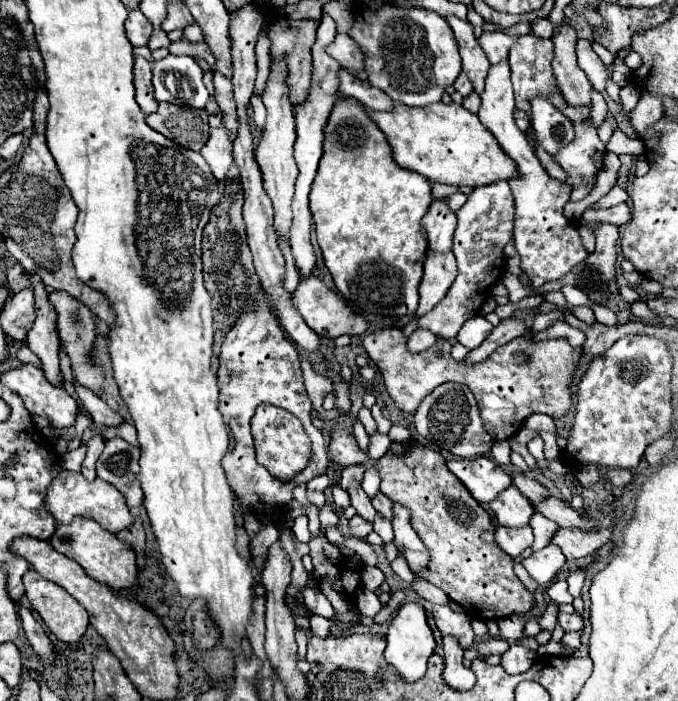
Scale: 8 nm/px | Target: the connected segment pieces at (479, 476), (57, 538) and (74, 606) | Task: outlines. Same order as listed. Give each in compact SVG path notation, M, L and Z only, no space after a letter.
M488 456L470 460L448 460L448 470L462 480L462 484L484 508L488 508L492 498L496 498L512 484L508 472Z
M78 516L70 524L56 526L56 530L48 542L54 546L54 550L58 550L64 556L74 558L78 564L82 564L88 576L92 576L98 582L108 584L112 590L122 590L122 588L130 588L136 584L138 568L136 568L134 550L128 544L120 542L108 530L102 530L102 526L98 526L98 522L94 522L92 518Z
M28 570L24 574L24 586L26 586L26 596L28 596L30 604L42 616L42 620L52 630L52 634L56 634L58 640L62 640L66 644L74 644L74 642L78 642L84 636L84 632L86 632L88 624L90 624L90 614L88 614L88 610L76 598L72 598L58 584L48 582L46 578L42 578L36 570Z

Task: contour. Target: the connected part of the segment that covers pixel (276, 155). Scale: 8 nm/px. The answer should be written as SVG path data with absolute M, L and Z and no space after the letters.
M274 62L264 94L262 94L262 102L266 106L268 118L266 118L266 126L262 132L262 140L258 144L256 150L256 162L260 166L262 172L262 180L264 180L264 190L270 196L272 204L274 204L274 230L280 234L280 242L290 244L290 230L292 230L292 210L290 210L290 202L294 196L294 182L298 176L298 168L292 156L292 146L296 140L296 132L294 132L294 108L288 100L288 88L284 84L286 78L286 64L284 62Z

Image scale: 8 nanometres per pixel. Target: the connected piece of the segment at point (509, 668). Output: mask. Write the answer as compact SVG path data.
M514 644L514 646L510 646L508 652L502 654L502 662L500 664L504 666L504 670L508 674L522 674L534 664L536 656L538 656L536 650L520 646L520 644Z

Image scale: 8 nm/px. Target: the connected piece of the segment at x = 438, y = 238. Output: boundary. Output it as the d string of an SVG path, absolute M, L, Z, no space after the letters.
M434 200L422 220L428 236L428 248L438 254L452 252L452 238L456 230L456 214L452 214L444 200Z

